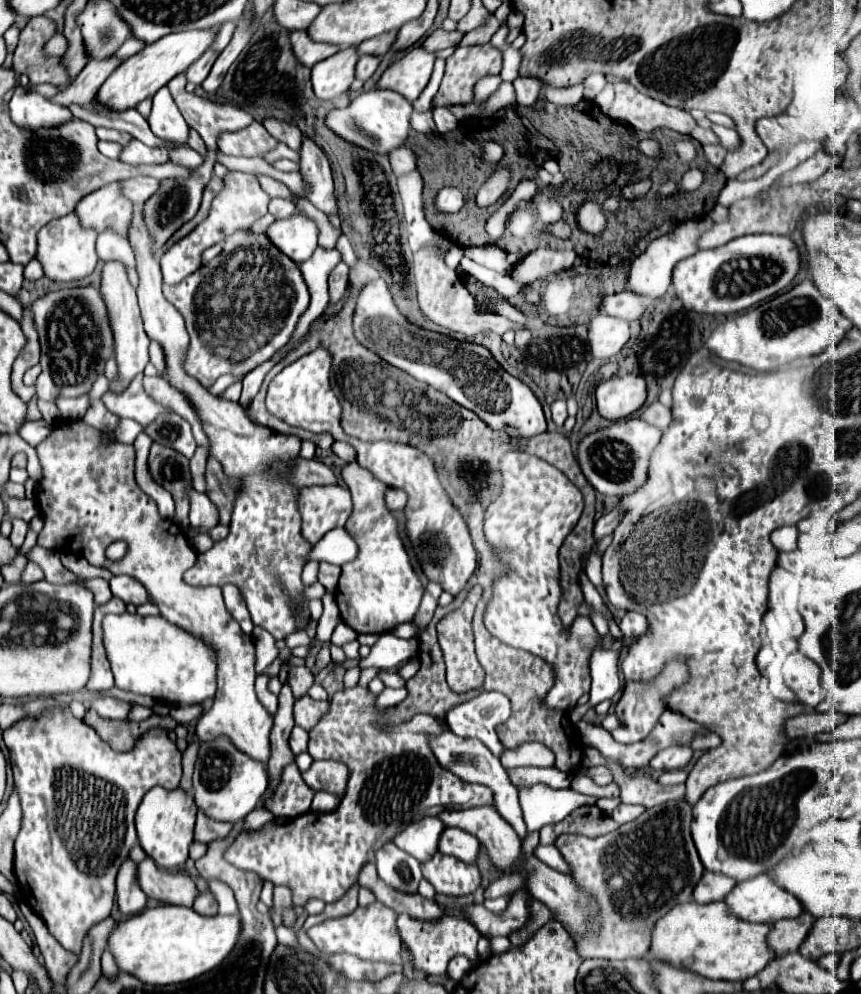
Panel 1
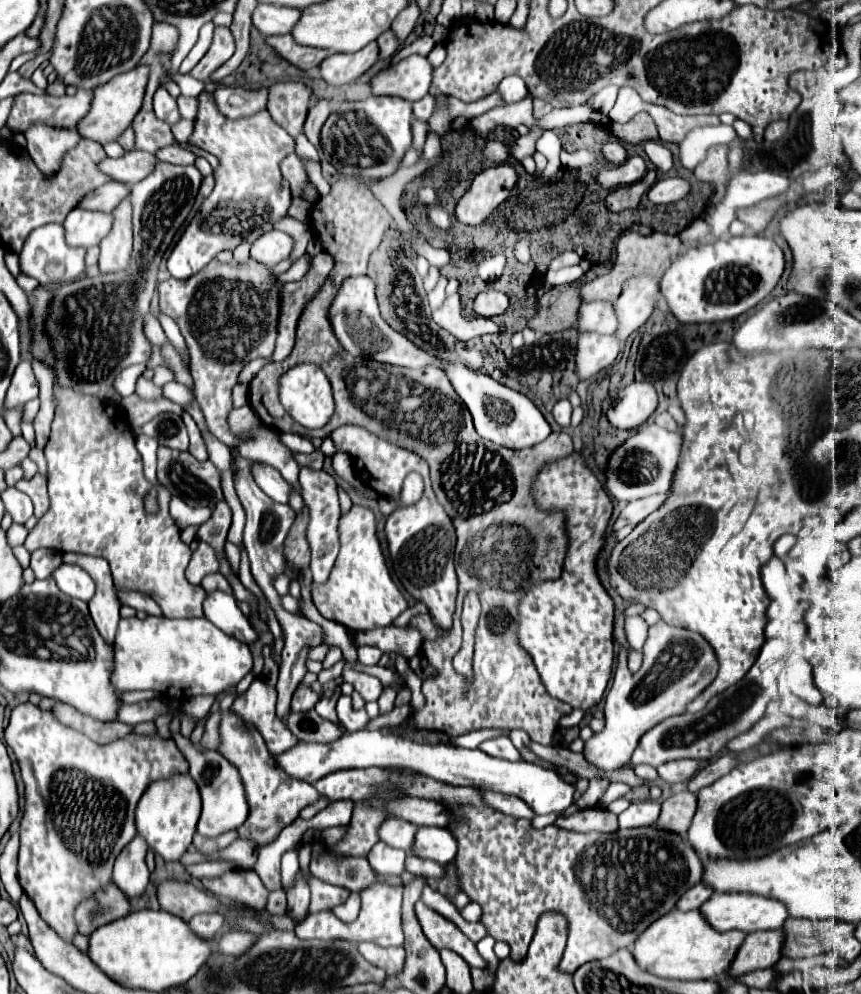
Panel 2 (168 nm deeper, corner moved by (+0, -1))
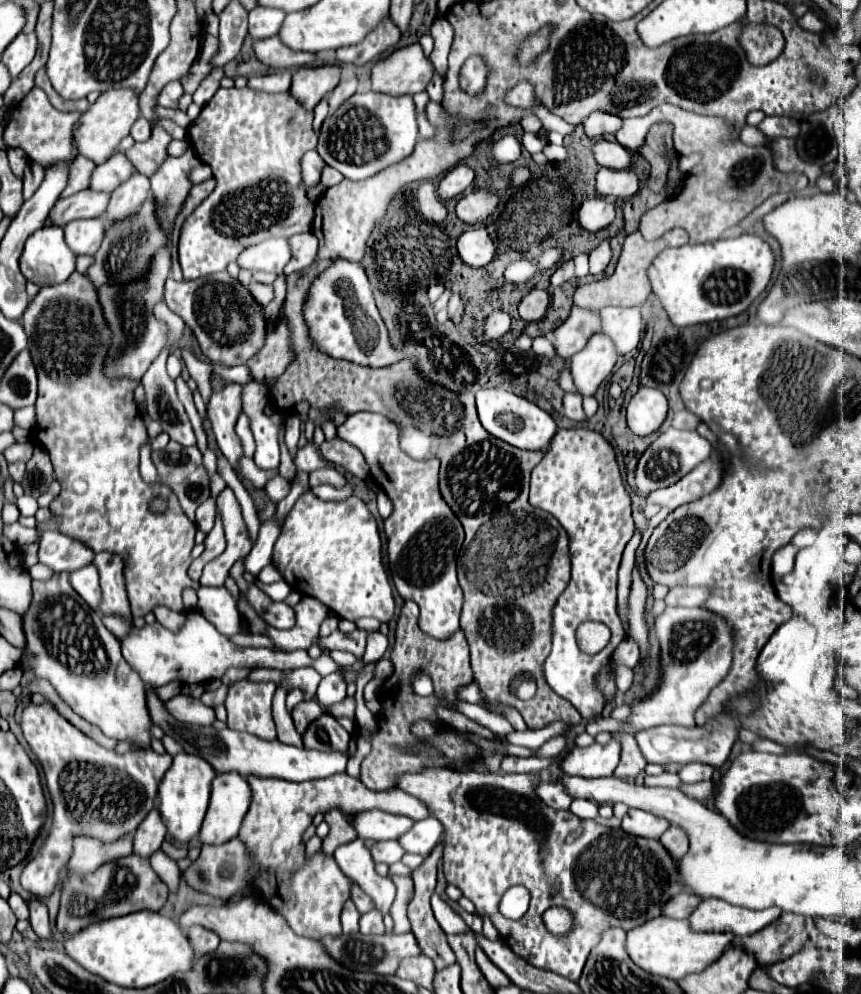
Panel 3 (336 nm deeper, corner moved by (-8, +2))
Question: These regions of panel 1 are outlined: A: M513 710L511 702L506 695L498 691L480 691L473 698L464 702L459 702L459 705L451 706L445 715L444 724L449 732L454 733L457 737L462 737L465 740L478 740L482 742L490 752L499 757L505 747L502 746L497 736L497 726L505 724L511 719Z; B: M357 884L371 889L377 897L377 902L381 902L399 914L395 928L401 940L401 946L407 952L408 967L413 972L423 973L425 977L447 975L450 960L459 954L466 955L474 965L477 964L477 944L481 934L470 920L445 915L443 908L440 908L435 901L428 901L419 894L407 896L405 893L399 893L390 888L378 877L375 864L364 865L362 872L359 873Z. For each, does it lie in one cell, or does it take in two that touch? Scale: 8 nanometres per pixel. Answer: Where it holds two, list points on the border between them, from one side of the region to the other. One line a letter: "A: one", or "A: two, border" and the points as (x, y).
A: one
B: two, border (399, 915), (408, 915), (420, 922), (438, 922), (445, 915)

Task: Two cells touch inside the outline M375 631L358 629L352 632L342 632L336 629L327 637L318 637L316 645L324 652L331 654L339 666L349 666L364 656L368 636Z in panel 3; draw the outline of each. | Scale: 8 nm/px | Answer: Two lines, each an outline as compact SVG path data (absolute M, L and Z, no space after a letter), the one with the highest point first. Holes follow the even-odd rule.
M358 628L352 632L342 632L340 629L336 629L327 637L316 638L315 643L324 652L330 653L332 650L344 650L361 660L362 656L364 656L368 636L374 632L374 630L369 631L368 629Z
M332 650L330 654L339 666L349 666L357 661L357 657L355 657L355 655L344 650Z

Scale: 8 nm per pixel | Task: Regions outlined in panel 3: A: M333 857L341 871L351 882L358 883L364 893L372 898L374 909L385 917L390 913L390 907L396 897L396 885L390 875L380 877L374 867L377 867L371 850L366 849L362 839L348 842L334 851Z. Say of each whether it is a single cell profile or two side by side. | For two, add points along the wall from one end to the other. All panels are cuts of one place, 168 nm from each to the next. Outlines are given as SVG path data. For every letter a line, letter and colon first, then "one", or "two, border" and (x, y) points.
A: one

